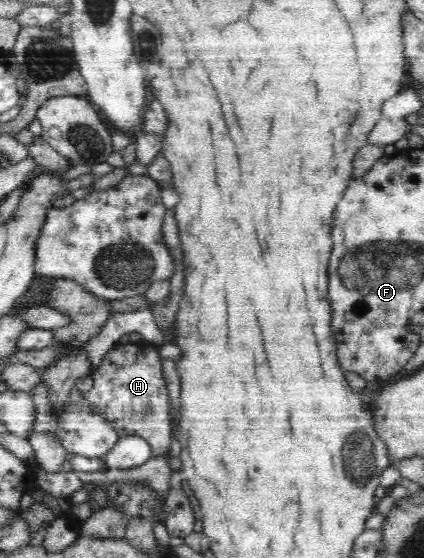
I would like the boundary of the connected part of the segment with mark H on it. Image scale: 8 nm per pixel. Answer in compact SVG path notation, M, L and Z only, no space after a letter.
M145 339L107 348L89 375L91 389L83 395L88 409L102 417L120 437L139 435L149 440L154 457L169 454L174 429L171 392L163 375L164 359L159 348Z

